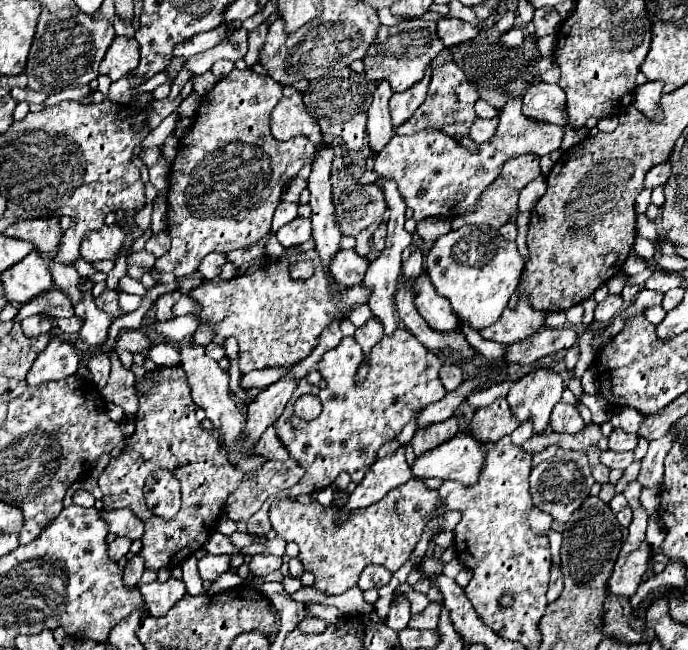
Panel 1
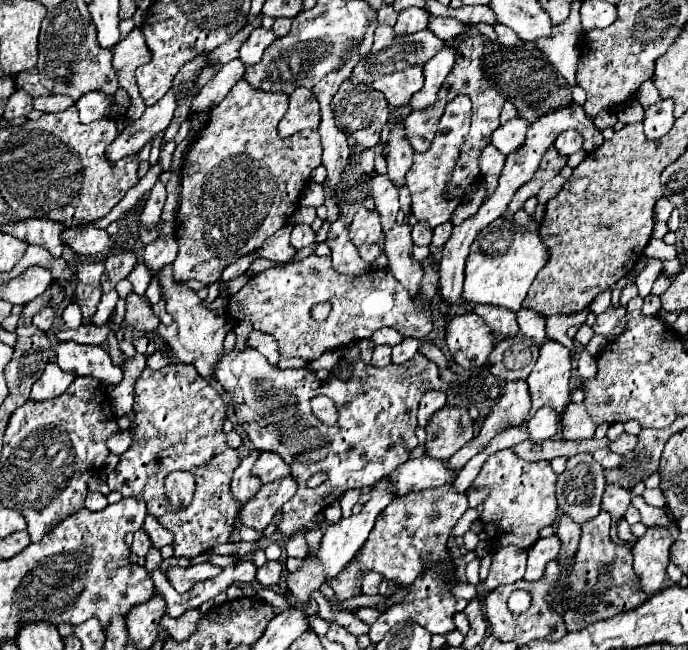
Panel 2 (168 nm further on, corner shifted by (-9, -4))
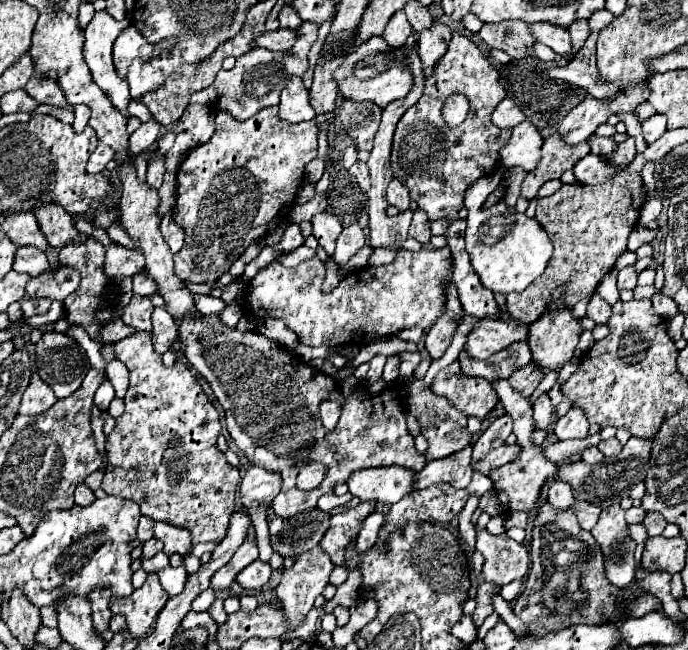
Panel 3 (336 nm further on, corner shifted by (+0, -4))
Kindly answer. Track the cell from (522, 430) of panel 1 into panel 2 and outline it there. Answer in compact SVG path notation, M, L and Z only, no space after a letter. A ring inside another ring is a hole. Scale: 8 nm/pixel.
M541 408L527 422L529 440L533 440L533 442L545 442L545 440L553 438L557 428L559 428L559 414L555 414L551 408Z

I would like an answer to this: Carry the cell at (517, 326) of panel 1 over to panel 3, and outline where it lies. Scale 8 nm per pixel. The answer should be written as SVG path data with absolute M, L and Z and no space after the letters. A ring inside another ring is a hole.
M454 34L446 54L436 62L432 76L426 80L422 98L400 118L392 140L390 166L394 178L410 190L410 198L418 204L420 210L428 214L430 220L444 218L450 224L446 238L454 258L452 280L456 284L458 300L464 312L476 318L494 318L498 314L498 304L492 292L484 288L470 264L470 256L464 248L466 222L458 218L458 212L464 206L466 188L498 168L500 148L504 148L512 136L510 128L498 128L490 120L492 110L506 98L506 94L508 92L502 82L498 64L484 58L484 54L470 38ZM452 94L464 94L470 102L466 120L456 128L446 126L442 118L442 106Z

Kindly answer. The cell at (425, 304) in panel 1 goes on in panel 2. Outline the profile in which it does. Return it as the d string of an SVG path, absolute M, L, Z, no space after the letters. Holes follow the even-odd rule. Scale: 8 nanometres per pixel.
M475 312L455 314L445 324L445 342L455 362L463 368L479 368L493 350L495 336Z

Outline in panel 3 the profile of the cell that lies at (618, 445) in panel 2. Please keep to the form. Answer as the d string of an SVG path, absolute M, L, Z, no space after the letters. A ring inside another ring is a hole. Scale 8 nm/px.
M610 438L610 440L602 440L602 442L598 444L598 448L600 448L600 452L602 452L604 456L618 456L620 450L622 450L622 444L620 444L616 438Z

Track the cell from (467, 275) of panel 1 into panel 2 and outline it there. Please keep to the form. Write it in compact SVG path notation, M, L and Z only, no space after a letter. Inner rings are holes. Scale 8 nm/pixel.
M497 218L487 228L483 228L471 244L471 252L465 262L465 284L461 298L471 304L489 304L517 312L531 282L545 262L547 248L541 244L537 232L531 234L521 230L515 220Z

